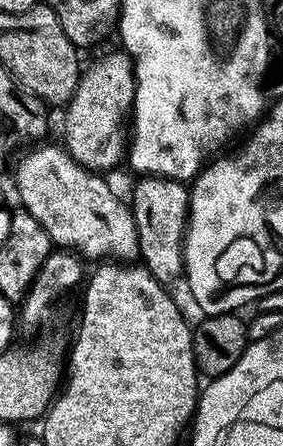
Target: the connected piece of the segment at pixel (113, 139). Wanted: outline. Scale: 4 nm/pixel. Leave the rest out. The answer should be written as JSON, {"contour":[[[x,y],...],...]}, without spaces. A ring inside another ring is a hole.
{"contour":[[[122,51],[107,53],[100,61],[95,62],[89,69],[82,70],[77,91],[65,106],[67,114],[63,117],[62,144],[67,154],[74,159],[78,165],[92,171],[107,171],[118,161],[124,160],[129,144],[129,129],[125,122],[128,120],[135,104],[135,66],[132,58]]]}

